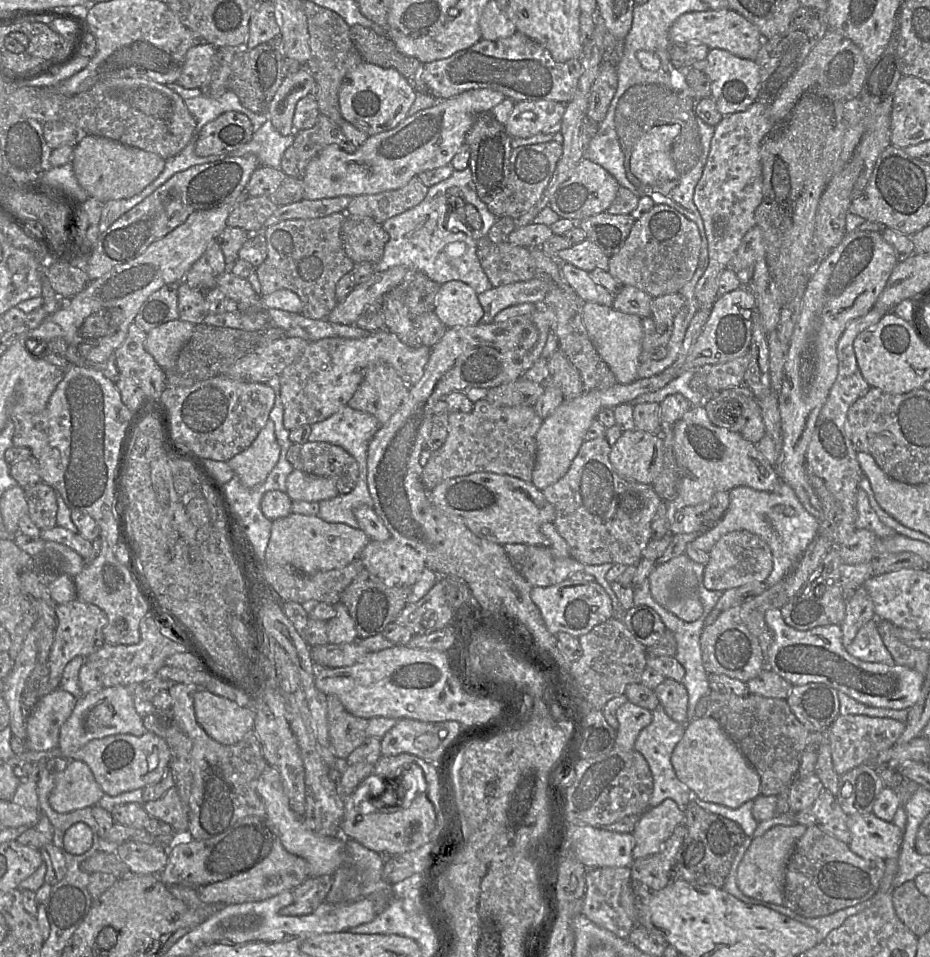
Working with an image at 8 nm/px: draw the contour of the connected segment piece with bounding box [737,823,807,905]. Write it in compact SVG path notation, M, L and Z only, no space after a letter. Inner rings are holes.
M797 823L791 826L777 825L762 836L753 838L737 868L737 886L740 891L751 898L784 905L786 866L798 839L806 829L806 826Z

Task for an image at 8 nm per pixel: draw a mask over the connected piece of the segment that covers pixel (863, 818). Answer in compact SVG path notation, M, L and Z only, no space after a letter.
M872 812L848 816L852 852L864 859L896 859L903 841L903 831L892 822L884 821Z

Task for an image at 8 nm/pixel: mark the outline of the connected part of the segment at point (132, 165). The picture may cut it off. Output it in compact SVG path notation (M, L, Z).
M86 135L74 147L71 163L79 185L89 197L102 203L131 198L140 193L161 174L165 166L165 160L155 153L94 135Z

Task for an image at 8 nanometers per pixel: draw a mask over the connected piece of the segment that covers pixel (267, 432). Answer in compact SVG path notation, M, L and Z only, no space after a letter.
M268 419L252 444L227 463L243 486L255 488L265 482L276 466L280 452L274 422Z

